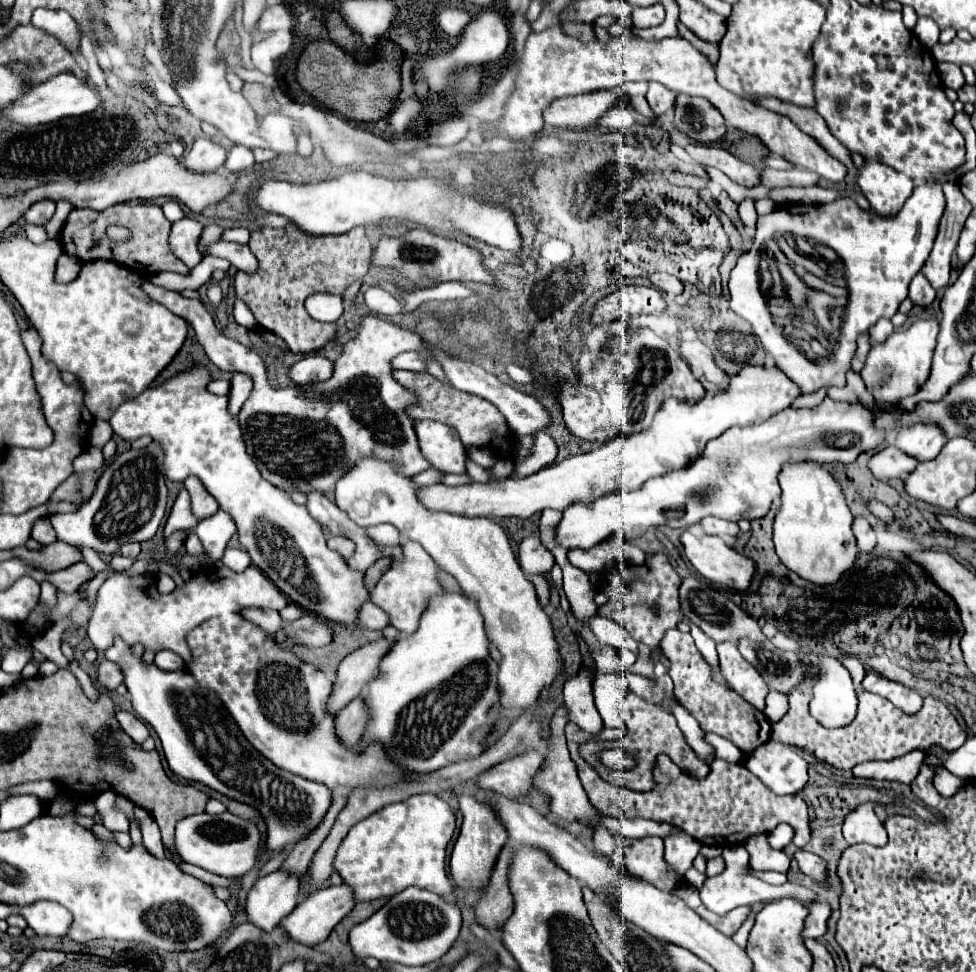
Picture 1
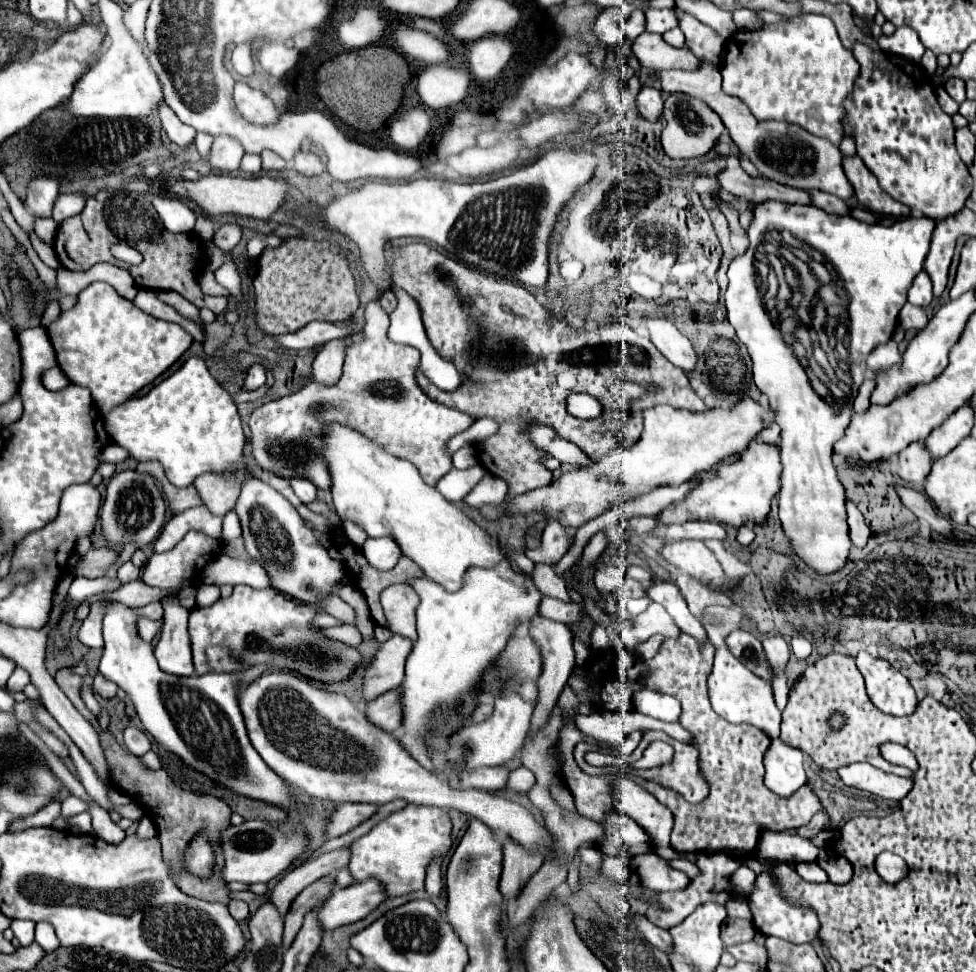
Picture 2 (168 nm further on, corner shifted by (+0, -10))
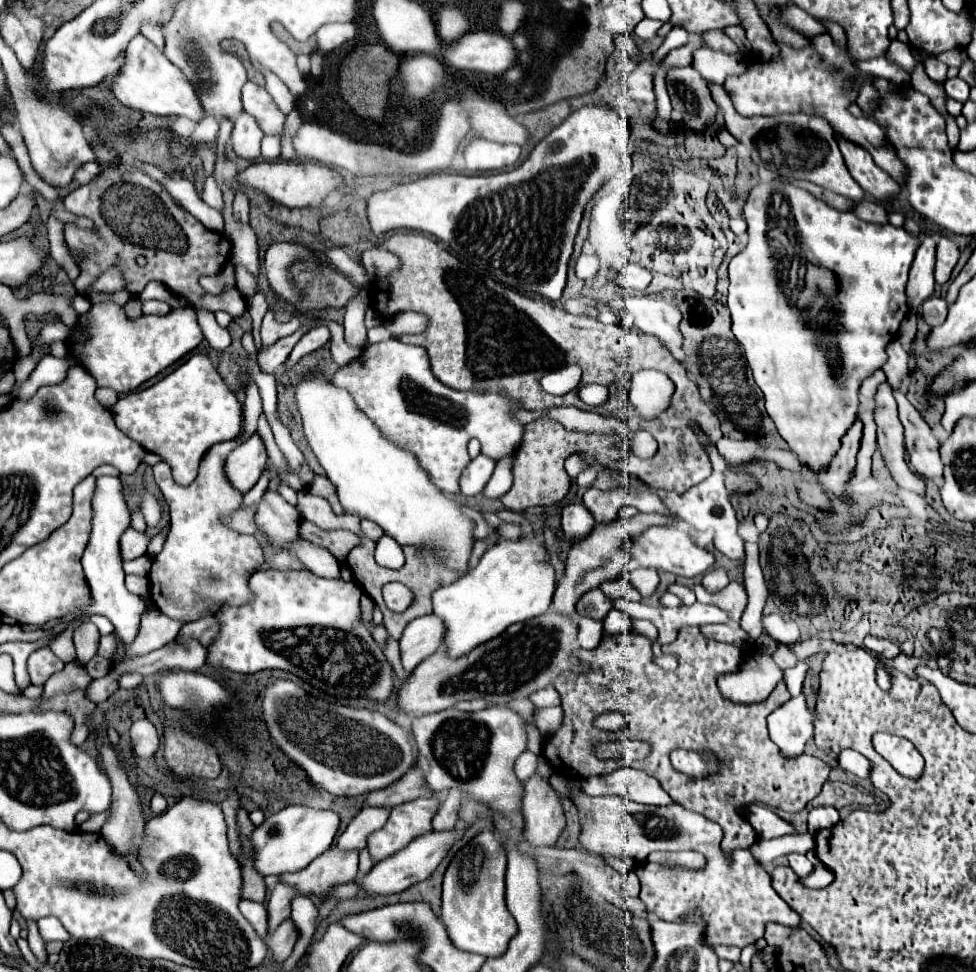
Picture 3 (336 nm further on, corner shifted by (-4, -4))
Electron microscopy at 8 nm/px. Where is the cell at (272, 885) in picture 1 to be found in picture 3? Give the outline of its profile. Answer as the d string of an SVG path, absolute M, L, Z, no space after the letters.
M366 806L366 808L362 808L356 814L356 818L352 818L352 822L342 832L342 836L338 838L338 848L340 850L362 850L362 848L366 848L368 836L386 824L390 812L392 812L392 808L388 808L388 806L382 806L382 808Z

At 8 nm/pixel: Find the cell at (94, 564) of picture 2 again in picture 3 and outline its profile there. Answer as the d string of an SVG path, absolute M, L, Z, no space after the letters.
M128 528L120 540L120 548L122 548L122 558L124 560L134 560L142 554L146 554L150 538L144 532L138 532L134 528Z

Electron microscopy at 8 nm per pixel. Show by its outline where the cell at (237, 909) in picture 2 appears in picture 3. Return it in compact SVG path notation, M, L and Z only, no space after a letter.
M242 900L240 902L240 912L252 924L252 928L260 934L260 938L266 938L266 934L268 934L268 912L266 912L266 906L260 904L260 902Z

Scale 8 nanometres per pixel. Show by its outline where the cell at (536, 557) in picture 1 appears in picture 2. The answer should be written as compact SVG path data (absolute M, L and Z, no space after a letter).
M548 522L542 542L536 550L525 549L526 556L536 564L556 564L568 550L568 528L560 522Z

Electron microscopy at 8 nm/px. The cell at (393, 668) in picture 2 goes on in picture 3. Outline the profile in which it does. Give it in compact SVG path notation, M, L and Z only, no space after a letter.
M434 614L412 620L400 638L404 668L412 672L424 658L432 656L444 642L444 634L444 622Z

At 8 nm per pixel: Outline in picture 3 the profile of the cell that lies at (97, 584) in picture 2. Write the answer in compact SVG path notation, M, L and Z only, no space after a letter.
M126 576L126 588L128 592L136 594L136 596L148 596L148 578L144 576Z

